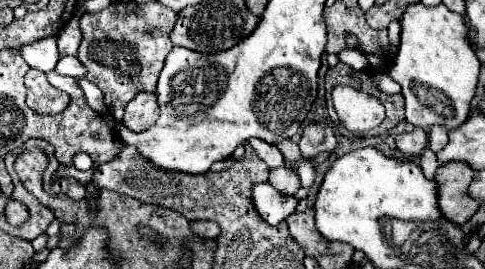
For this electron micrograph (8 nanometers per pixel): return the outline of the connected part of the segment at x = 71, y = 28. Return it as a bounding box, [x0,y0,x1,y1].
[58,17,82,55]

